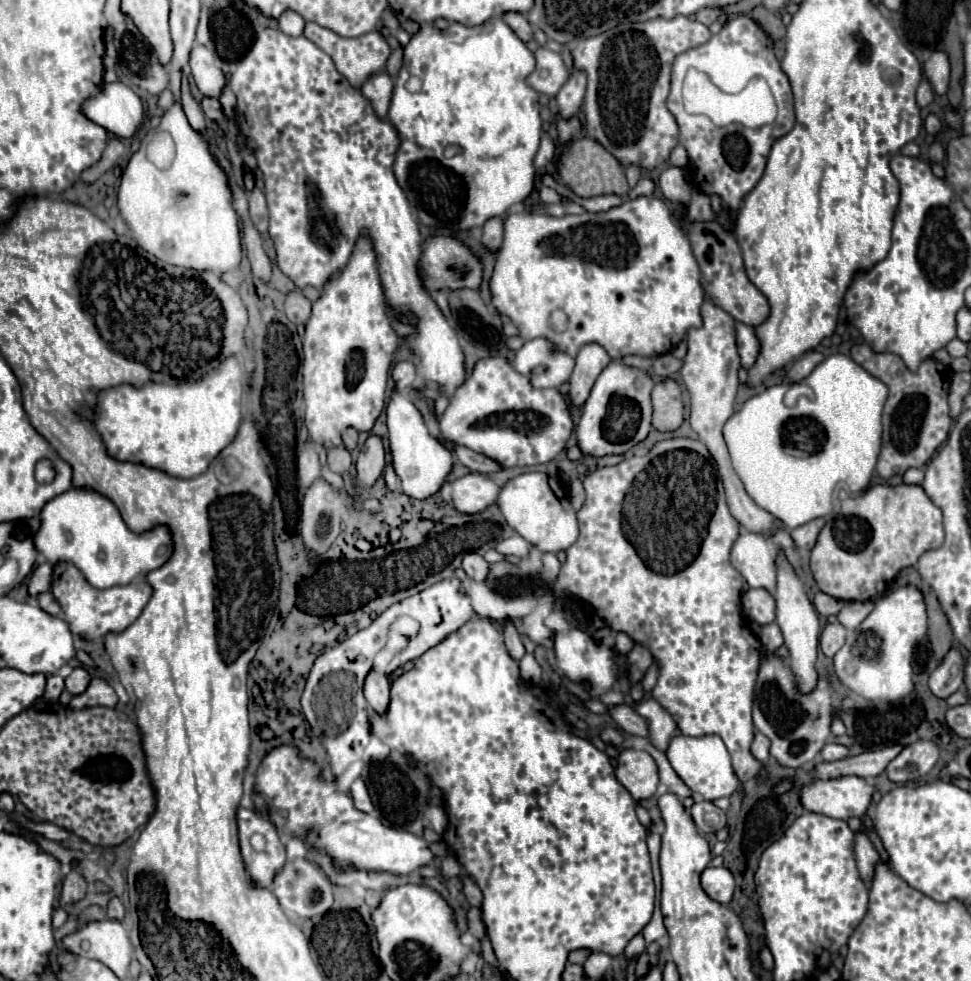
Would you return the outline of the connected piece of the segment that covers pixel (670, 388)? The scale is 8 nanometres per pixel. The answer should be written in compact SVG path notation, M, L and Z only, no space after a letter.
M665 379L653 387L653 425L659 431L673 431L683 423L683 397L675 379Z

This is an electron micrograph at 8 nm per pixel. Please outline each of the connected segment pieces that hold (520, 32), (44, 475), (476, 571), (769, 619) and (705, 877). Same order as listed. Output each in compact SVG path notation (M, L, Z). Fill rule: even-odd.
M505 13L503 19L517 33L517 37L521 41L527 43L527 41L533 39L533 29L531 29L531 25L529 25L529 21L527 21L527 17L523 13Z
M41 459L41 461L37 463L37 467L35 467L35 479L37 479L39 483L51 483L53 477L55 477L55 467L53 467L53 463L51 463L49 459Z
M469 553L463 559L463 571L467 573L469 579L473 579L477 583L483 583L487 579L487 575L489 575L489 563L481 555Z
M749 589L743 593L743 611L751 621L759 625L773 623L775 621L775 599L765 589Z
M707 867L701 873L701 887L703 891L715 899L717 903L727 905L733 897L733 889L735 889L735 881L729 869L725 867Z

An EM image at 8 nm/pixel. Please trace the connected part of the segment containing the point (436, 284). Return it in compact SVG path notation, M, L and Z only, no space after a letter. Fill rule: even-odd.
M433 235L423 239L423 253L417 263L417 271L423 277L423 287L427 291L459 291L459 289L473 289L479 291L483 281L483 263L473 251L455 237L439 237Z

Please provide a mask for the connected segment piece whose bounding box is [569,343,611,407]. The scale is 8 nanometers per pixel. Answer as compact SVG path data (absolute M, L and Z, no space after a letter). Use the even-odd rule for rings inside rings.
M587 343L585 347L581 347L581 351L575 357L575 369L569 379L569 397L573 405L583 407L595 379L607 367L609 361L609 353L601 345Z

